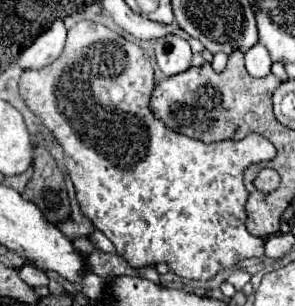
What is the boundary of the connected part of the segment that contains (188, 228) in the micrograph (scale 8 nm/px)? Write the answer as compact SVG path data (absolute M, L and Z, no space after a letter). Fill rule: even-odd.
M80 21L70 27L64 53L56 61L42 69L26 69L20 77L20 95L28 109L54 133L66 153L64 165L76 187L76 199L82 213L114 243L118 255L130 265L144 267L166 263L178 277L212 279L216 273L236 265L244 257L262 257L264 239L250 235L244 225L244 203L248 193L242 175L248 165L274 159L276 149L262 135L206 145L174 133L150 113L148 101L152 89L154 69L142 47L126 41L108 27L90 21ZM92 49L94 57L86 59L90 71L84 75L84 71L76 71L76 67L82 67L78 63L80 57L88 55Z

